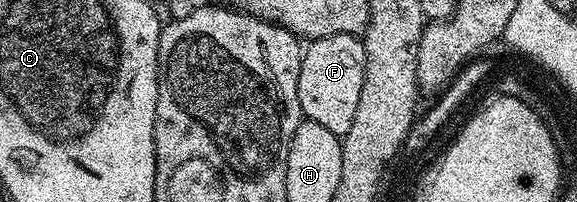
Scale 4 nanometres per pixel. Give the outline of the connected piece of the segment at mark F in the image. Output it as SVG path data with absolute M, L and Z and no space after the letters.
M335 35L311 40L303 48L298 73L298 105L304 119L314 121L330 133L343 137L350 133L358 96L364 80L364 45L357 36Z

